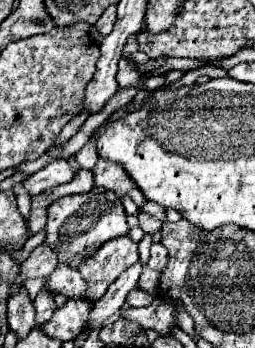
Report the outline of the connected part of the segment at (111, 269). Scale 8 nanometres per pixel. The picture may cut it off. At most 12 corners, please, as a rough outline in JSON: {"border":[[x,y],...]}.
{"border":[[127,235],[111,239],[77,265],[83,299],[97,301],[137,259]]}

